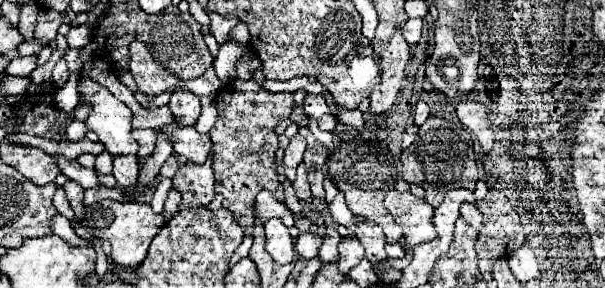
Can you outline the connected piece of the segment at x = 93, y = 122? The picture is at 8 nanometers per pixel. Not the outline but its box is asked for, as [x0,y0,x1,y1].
[78,75,138,155]

